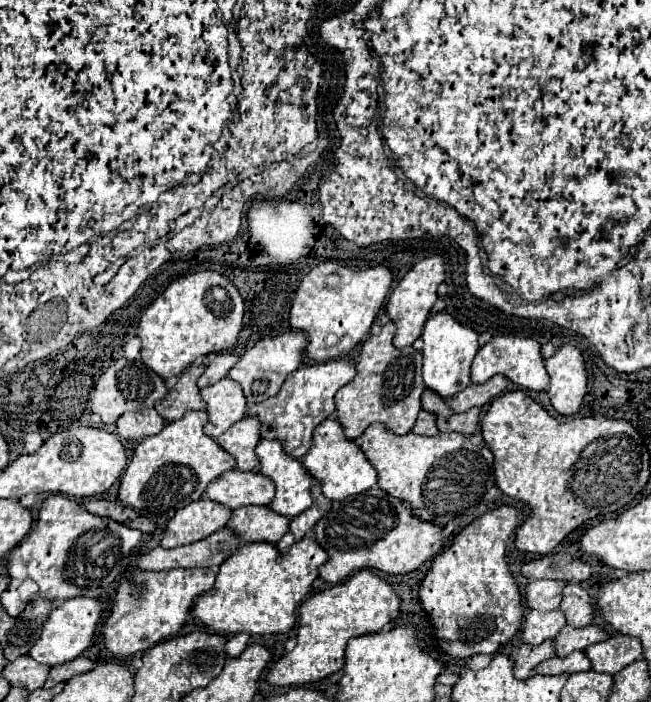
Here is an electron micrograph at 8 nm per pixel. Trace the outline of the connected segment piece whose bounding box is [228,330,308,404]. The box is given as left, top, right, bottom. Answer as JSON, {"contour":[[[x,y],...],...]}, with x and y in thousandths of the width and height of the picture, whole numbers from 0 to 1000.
{"contour":[[[445,470],[445,473],[427,476],[421,481],[402,481],[384,499],[375,501],[369,516],[353,527],[350,536],[372,550],[381,575],[406,573],[409,567],[418,567],[427,561],[430,550],[436,547],[436,541],[445,530],[461,524],[470,493],[473,493],[473,484],[461,470]]]}

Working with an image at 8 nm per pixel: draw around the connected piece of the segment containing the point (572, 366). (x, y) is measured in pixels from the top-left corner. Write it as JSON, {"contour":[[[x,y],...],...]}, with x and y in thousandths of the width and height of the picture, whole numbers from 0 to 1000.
{"contour":[[[863,493],[848,510],[839,513],[839,527],[845,533],[839,558],[854,587],[888,587],[903,558],[903,533],[894,501],[882,493]]]}

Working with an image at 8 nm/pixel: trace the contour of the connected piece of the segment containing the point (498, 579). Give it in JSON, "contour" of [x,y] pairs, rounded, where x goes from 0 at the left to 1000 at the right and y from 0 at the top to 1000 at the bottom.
{"contour":[[[793,721],[756,726],[719,746],[691,778],[673,789],[648,829],[645,858],[667,889],[673,920],[697,937],[728,932],[759,932],[768,920],[793,906],[805,886],[805,849],[774,795],[774,781],[805,729]]]}

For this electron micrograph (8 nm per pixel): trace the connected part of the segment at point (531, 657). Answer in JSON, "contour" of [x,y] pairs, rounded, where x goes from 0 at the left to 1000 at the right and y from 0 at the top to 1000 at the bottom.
{"contour":[[[839,912],[833,917],[826,917],[826,920],[802,917],[796,923],[793,934],[790,934],[790,940],[793,940],[793,966],[802,966],[805,969],[805,966],[817,963],[817,954],[829,943],[836,943],[836,940],[842,940],[848,934],[854,934],[854,923],[851,923],[851,915],[848,912]]]}

